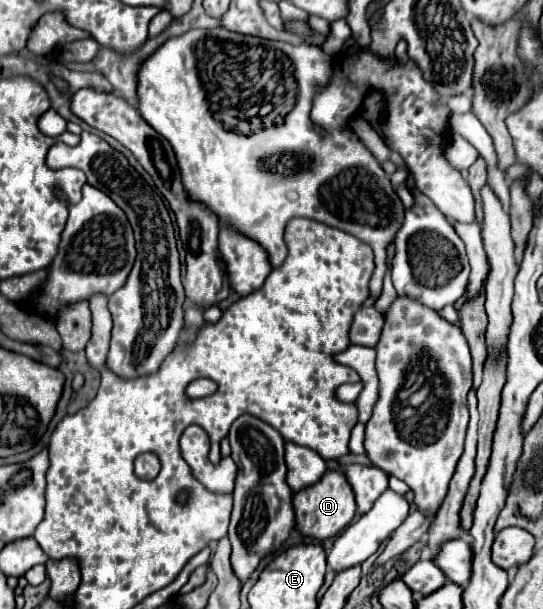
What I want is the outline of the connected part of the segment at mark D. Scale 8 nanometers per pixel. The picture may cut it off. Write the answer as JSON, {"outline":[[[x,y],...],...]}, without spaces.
{"outline":[[[328,470],[320,482],[314,486],[298,492],[294,496],[294,514],[296,514],[296,530],[306,536],[306,538],[316,538],[316,540],[326,540],[336,536],[340,530],[344,530],[356,514],[356,502],[354,502],[354,492],[350,484],[346,482],[342,472]]]}

